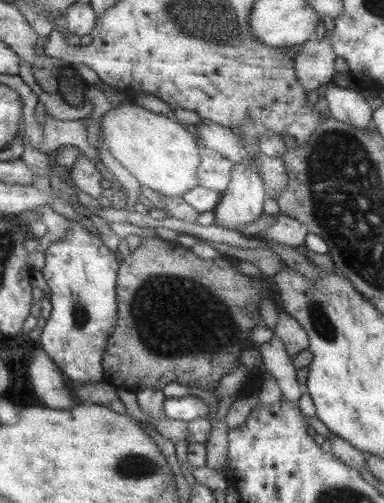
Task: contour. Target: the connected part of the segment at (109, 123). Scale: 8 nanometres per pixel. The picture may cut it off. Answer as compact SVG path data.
M127 98L103 114L101 125L110 154L130 172L141 187L163 196L181 197L198 185L199 147L194 136L182 123L152 113Z

